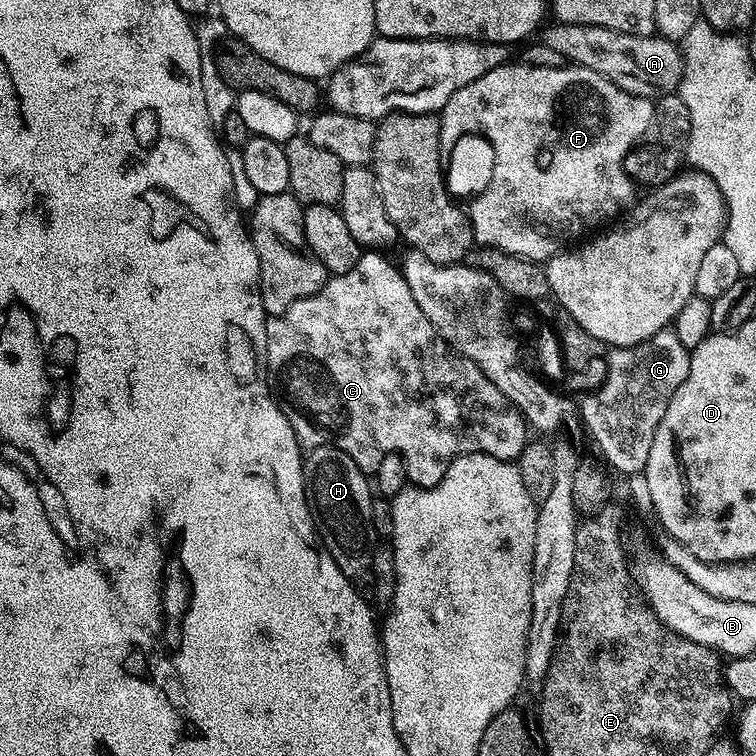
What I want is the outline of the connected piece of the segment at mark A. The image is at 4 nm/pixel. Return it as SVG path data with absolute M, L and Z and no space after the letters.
M552 22L552 25L545 25L539 31L538 42L565 55L569 63L592 69L614 82L619 89L635 96L656 98L673 93L679 87L683 72L683 57L679 47L661 36L636 36L622 34L608 27Z

